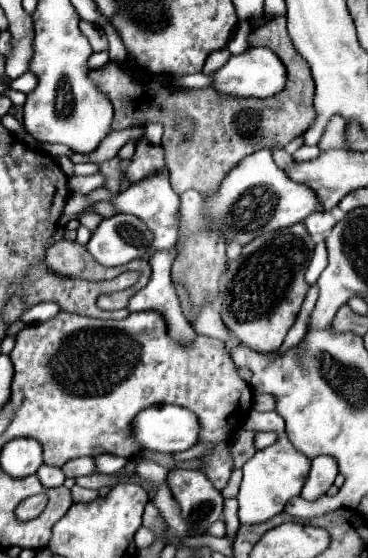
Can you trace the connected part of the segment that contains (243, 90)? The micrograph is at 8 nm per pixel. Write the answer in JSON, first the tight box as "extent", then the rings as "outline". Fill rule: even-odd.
{"extent":[210,48,286,98],"outline":[[[250,48],[238,56],[230,56],[230,60],[210,78],[212,78],[212,88],[218,94],[234,98],[270,98],[284,88],[286,68],[270,48]]]}

